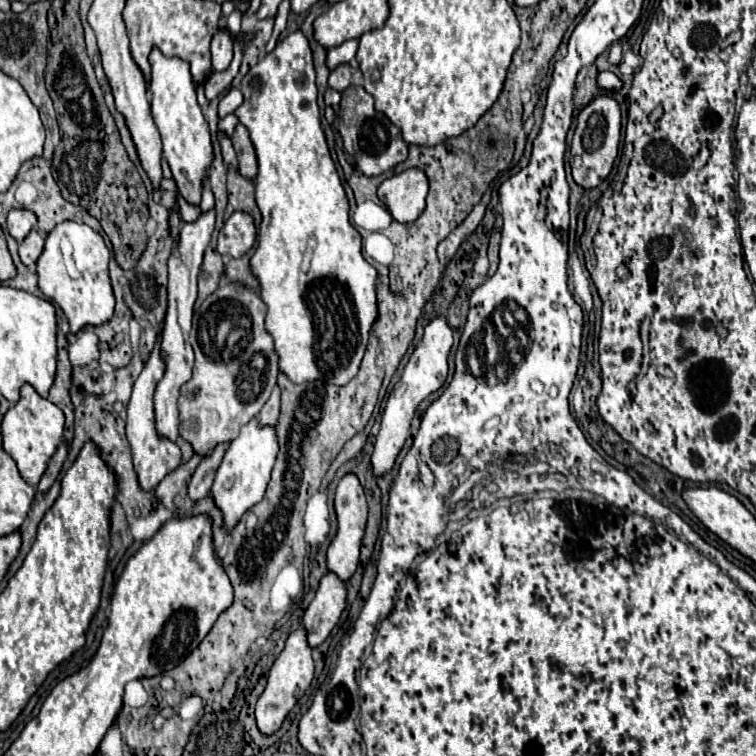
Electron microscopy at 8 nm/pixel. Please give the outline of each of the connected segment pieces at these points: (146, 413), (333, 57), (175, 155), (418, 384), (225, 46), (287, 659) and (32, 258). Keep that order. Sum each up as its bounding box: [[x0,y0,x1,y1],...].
[[126,340,182,492],[326,40,358,70],[150,48,214,204],[372,318,452,478],[212,30,232,72],[256,628,314,736],[18,228,44,268]]

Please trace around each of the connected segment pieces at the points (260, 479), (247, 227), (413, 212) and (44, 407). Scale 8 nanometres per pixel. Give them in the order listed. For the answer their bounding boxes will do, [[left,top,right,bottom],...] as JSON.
[[212,418,278,530],[218,212,256,258],[378,168,426,224],[2,384,64,488]]

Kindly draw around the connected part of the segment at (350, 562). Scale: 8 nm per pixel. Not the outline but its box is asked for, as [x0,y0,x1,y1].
[326,474,368,582]

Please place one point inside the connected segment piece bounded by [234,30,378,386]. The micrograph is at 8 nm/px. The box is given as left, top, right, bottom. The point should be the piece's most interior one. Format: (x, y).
(320, 293)

